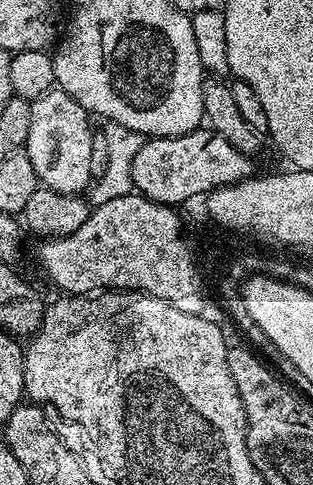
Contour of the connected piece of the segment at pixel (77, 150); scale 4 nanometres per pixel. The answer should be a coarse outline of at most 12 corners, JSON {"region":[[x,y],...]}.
{"region":[[58,88],[32,102],[25,153],[46,189],[93,182],[87,110]]}

